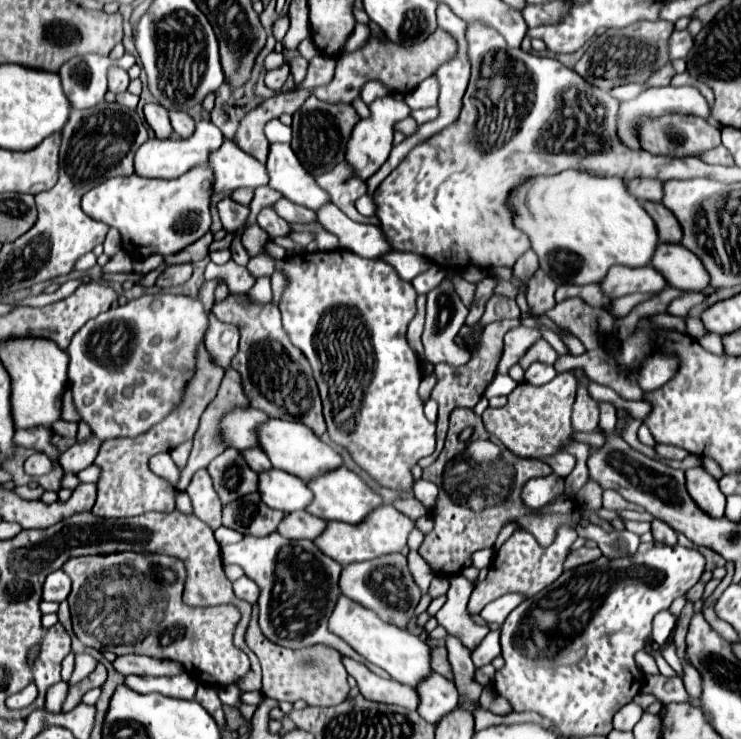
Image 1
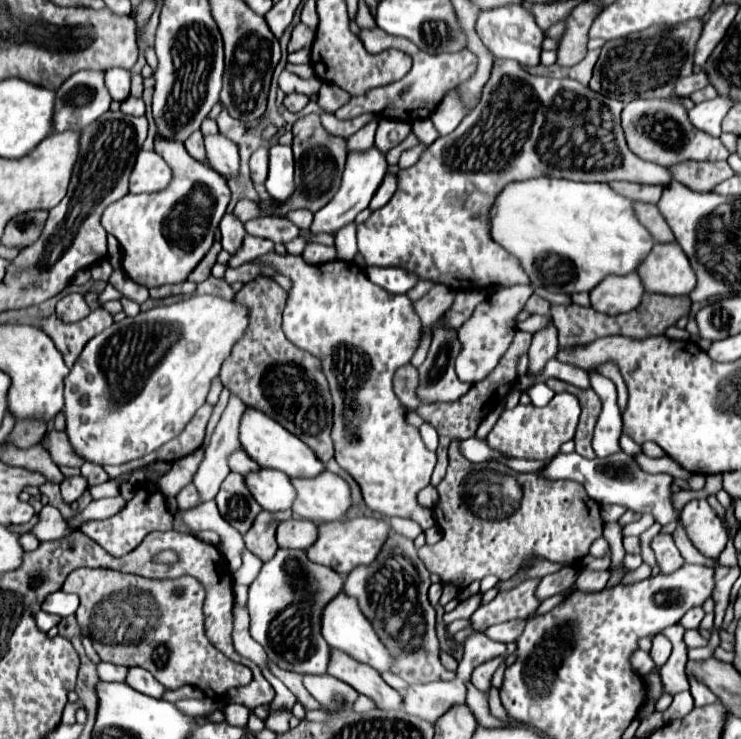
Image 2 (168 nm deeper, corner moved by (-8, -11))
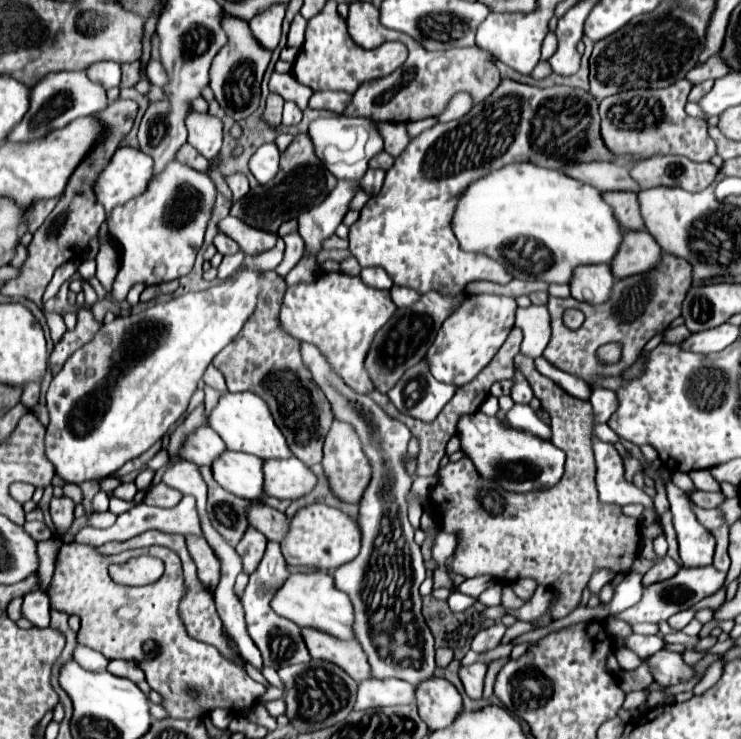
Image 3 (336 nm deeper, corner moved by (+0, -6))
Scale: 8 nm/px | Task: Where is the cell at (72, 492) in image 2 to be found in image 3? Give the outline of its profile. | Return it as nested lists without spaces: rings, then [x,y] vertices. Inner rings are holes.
[[[54,496],[50,502],[50,514],[58,532],[66,532],[74,520],[74,502],[68,496]]]

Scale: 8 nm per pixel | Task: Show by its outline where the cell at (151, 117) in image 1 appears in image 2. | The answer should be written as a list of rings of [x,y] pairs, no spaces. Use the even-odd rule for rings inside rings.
[[[156,139],[156,153],[164,157],[164,161],[172,169],[172,181],[166,189],[156,193],[130,194],[122,197],[120,201],[106,207],[102,215],[102,227],[114,235],[122,247],[122,269],[130,281],[136,285],[142,285],[146,289],[162,287],[162,285],[174,285],[188,279],[188,275],[194,271],[194,267],[202,261],[202,257],[208,253],[208,249],[214,243],[214,231],[220,223],[220,219],[226,213],[228,201],[230,201],[230,189],[226,185],[226,179],[216,173],[208,163],[200,163],[188,155],[184,149],[184,143],[166,143],[166,139]]]

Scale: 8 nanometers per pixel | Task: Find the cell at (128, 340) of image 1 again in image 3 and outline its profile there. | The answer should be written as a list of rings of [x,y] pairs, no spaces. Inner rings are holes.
[[[240,268],[224,284],[216,284],[200,292],[188,292],[168,302],[132,312],[124,318],[118,316],[110,324],[102,324],[96,336],[68,358],[64,368],[52,378],[46,392],[50,412],[46,456],[54,464],[56,474],[74,484],[104,478],[154,446],[154,442],[158,442],[186,412],[188,402],[212,358],[228,346],[234,336],[238,336],[240,328],[254,312],[260,292],[258,276],[258,272]]]

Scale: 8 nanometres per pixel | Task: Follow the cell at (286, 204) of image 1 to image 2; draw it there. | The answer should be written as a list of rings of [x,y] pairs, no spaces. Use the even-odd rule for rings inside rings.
[[[258,217],[254,221],[246,221],[244,229],[252,237],[260,239],[270,239],[274,243],[288,243],[298,237],[300,229],[290,223],[288,219],[278,219],[278,217]]]

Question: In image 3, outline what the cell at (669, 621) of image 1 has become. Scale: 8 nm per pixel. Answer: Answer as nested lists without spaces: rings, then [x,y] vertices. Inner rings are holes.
[[[632,634],[632,636],[628,636],[626,640],[618,640],[616,644],[618,644],[618,646],[622,644],[622,646],[632,648],[642,660],[654,656],[658,650],[664,648],[662,636],[640,636],[640,634]]]

